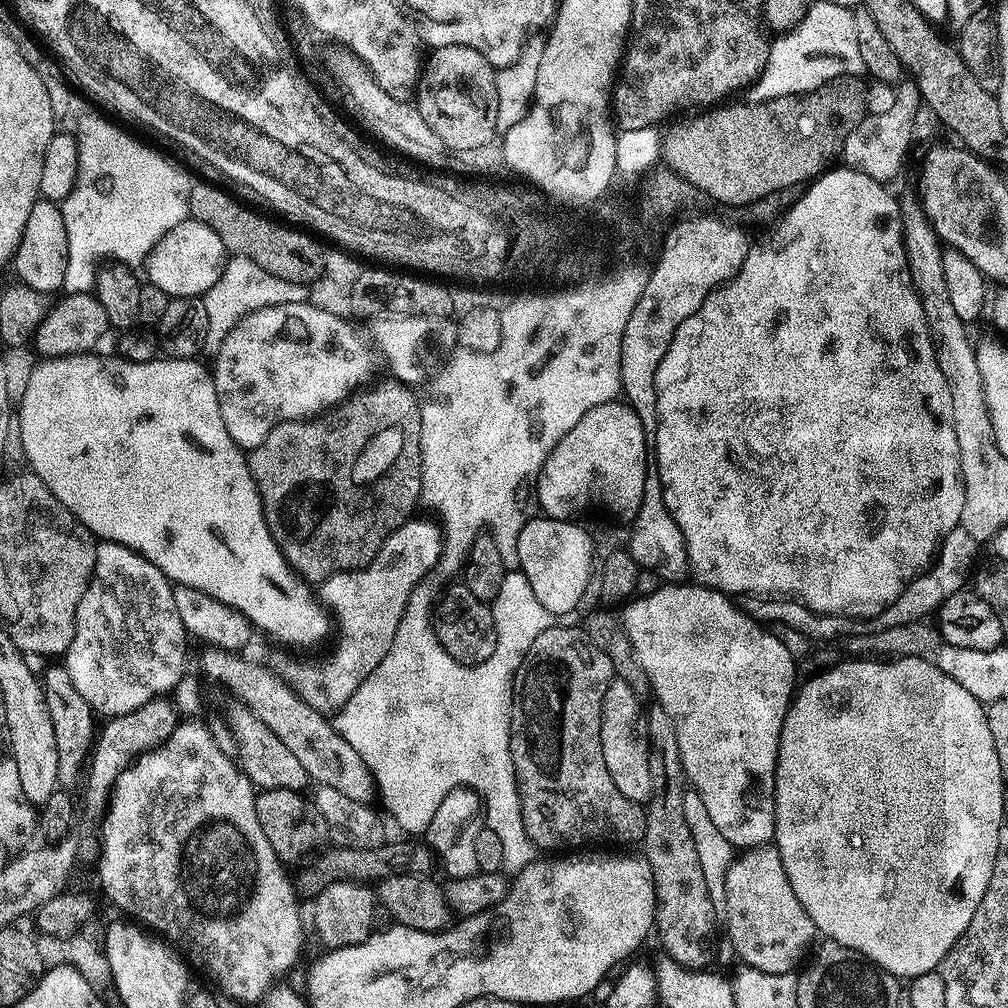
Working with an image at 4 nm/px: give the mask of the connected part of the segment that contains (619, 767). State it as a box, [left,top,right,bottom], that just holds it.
[602,678,652,805]

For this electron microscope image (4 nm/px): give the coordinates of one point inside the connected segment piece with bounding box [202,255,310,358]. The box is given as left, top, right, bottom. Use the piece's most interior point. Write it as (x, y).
(243, 286)

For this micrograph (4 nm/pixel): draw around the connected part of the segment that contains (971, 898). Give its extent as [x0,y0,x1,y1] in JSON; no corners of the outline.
[774,658,1006,978]

